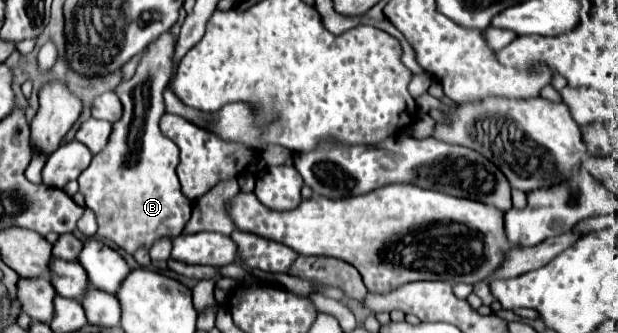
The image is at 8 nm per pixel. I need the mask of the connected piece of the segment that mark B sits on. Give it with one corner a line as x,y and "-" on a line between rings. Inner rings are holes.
171,31
147,45
135,75
115,89
123,101
123,117
113,125
107,147
79,177
85,207
97,217
97,237
113,241
131,255
141,247
151,249
159,239
179,237
191,217
191,201
181,193
175,175
179,149
159,131
159,119
165,113
163,91
173,75
175,47
177,37

